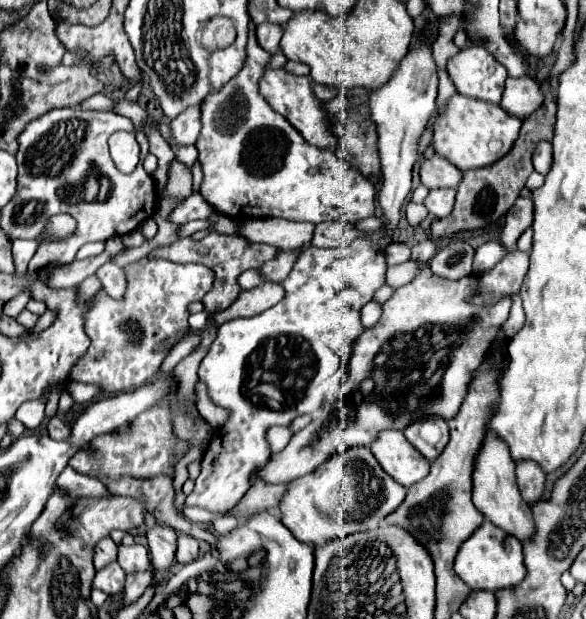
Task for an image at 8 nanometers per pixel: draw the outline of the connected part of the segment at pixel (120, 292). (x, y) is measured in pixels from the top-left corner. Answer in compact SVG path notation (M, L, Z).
M108 262L102 265L96 276L100 279L103 289L114 299L122 299L125 293L127 280L123 268Z

